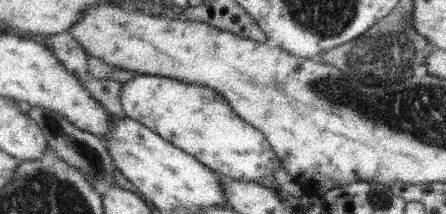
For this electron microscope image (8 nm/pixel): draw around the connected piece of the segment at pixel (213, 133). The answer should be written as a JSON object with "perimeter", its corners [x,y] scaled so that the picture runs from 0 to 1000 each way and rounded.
{"perimeter":[[[309,346],[276,388],[271,458],[285,542],[330,584],[491,813],[578,855],[628,776],[590,626],[540,561],[475,411],[372,355]]]}

